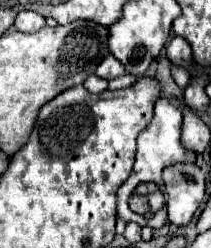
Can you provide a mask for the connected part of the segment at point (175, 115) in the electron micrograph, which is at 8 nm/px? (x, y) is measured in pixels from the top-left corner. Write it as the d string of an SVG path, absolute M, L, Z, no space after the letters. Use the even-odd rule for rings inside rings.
M159 98L155 104L155 118L153 122L147 126L145 132L141 132L139 140L137 140L137 158L135 158L135 166L131 176L119 186L119 194L117 194L117 214L119 218L123 218L125 222L137 222L139 226L149 226L149 228L161 228L167 224L167 210L159 210L155 214L155 218L143 218L139 214L133 214L127 206L127 200L131 196L131 192L137 188L137 184L141 182L155 182L157 185L164 185L162 172L165 166L177 164L177 162L195 162L195 152L187 150L181 144L181 128L183 128L183 112L173 106L167 98Z

